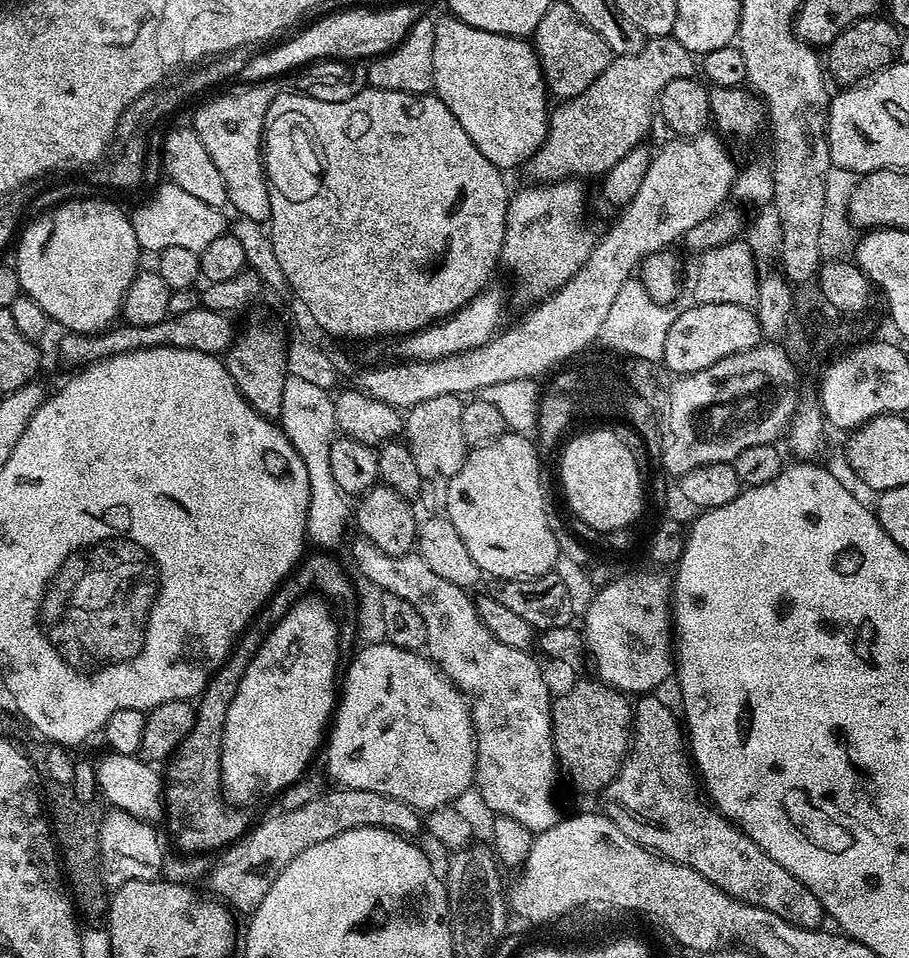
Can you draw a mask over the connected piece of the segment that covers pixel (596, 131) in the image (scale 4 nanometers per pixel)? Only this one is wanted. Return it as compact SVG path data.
M672 35L651 37L648 43L642 46L642 50L638 50L638 54L613 55L606 70L602 70L602 74L598 74L598 78L594 78L594 82L590 82L590 86L582 90L582 94L559 101L551 109L548 117L548 136L544 145L528 159L527 179L532 182L555 182L569 178L585 178L584 176L603 177L617 162L626 158L630 150L645 143L644 135L652 124L652 116L654 120L654 113L657 111L656 100L662 94L662 86L666 86L666 82L674 82L674 78L696 76L697 72L698 64L692 53Z

